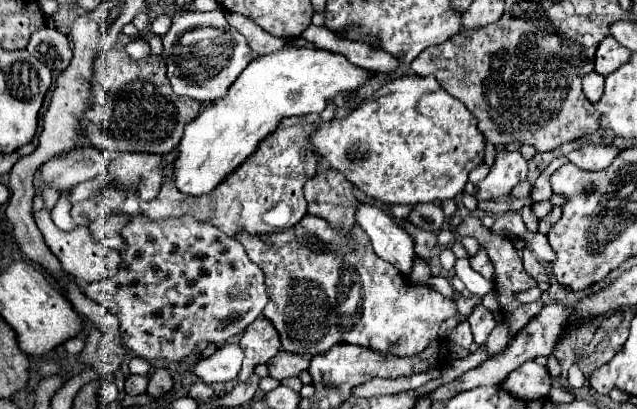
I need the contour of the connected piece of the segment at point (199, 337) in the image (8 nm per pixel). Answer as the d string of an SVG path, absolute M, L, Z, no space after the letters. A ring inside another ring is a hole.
M135 216L131 218L131 222L123 228L121 232L127 240L127 250L123 252L123 262L119 266L119 272L113 276L113 278L105 278L101 282L93 282L85 288L85 296L95 300L97 304L105 306L111 314L115 314L119 318L119 330L121 330L121 338L123 338L123 344L139 358L145 358L149 362L153 360L173 360L173 362L181 362L185 360L187 356L193 354L195 346L199 342L215 342L215 344L223 344L223 342L229 342L229 340L235 340L265 308L269 296L267 296L267 288L265 288L265 274L261 272L261 268L257 268L257 264L253 264L249 260L249 256L245 254L245 250L241 248L241 242L237 238L229 238L225 236L219 228L207 224L207 222L199 222L195 218L189 218L185 216L183 220L179 218L167 218L167 220L159 220L159 222L153 222L145 216Z

